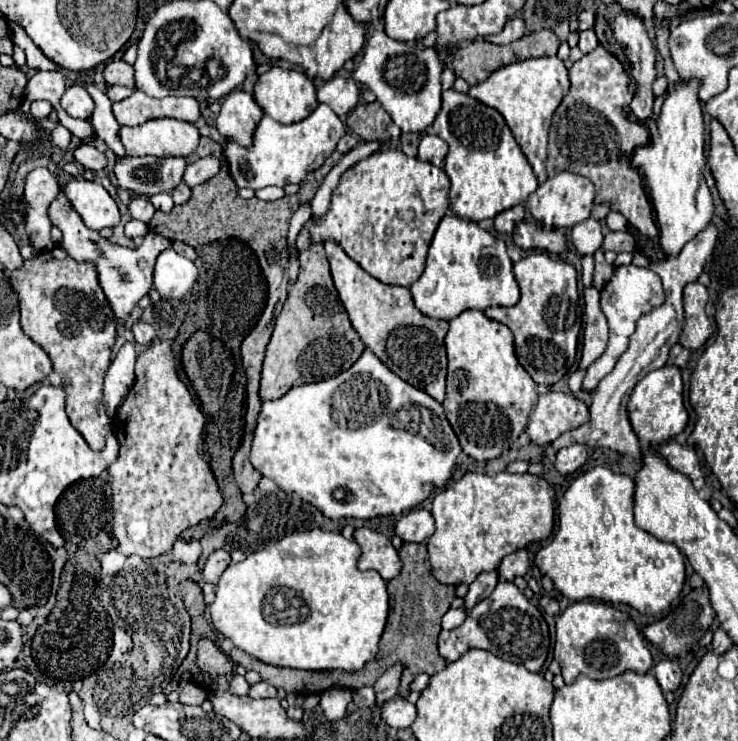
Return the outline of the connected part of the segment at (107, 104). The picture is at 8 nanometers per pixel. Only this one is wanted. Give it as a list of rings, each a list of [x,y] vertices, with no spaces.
[[[79,81],[79,85],[85,87],[89,91],[89,95],[93,97],[93,101],[95,101],[95,111],[91,115],[91,119],[93,119],[91,125],[97,131],[97,135],[105,141],[105,145],[107,145],[107,149],[111,153],[115,153],[117,157],[129,157],[125,153],[125,147],[121,145],[119,125],[117,125],[117,121],[115,121],[115,117],[111,113],[111,101],[109,101],[109,97],[101,89],[97,89],[93,83]]]

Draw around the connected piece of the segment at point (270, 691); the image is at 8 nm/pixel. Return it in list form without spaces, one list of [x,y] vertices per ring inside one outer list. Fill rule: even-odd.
[[[261,681],[257,685],[251,685],[249,697],[253,697],[253,699],[259,699],[259,697],[277,697],[277,689],[273,685]]]

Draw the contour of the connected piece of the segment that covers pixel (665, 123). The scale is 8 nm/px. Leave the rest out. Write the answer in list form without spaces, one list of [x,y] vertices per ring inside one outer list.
[[[687,81],[673,87],[657,117],[657,137],[633,153],[631,163],[645,173],[649,195],[659,225],[659,245],[667,257],[677,257],[681,249],[703,231],[713,217],[713,197],[705,183],[705,125],[697,97],[699,83]]]

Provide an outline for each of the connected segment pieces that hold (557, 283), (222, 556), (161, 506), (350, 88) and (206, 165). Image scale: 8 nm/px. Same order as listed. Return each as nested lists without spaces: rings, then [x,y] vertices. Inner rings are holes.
[[[535,251],[513,265],[515,279],[521,287],[521,299],[517,305],[503,309],[487,309],[485,315],[499,323],[505,323],[515,337],[515,353],[523,369],[537,385],[557,383],[575,363],[581,309],[577,293],[577,271],[565,261],[551,259],[545,251]]]
[[[223,549],[213,551],[213,553],[209,555],[203,571],[201,571],[203,581],[205,581],[205,583],[217,583],[219,577],[221,577],[221,573],[227,569],[229,563],[231,563],[231,557],[229,557],[227,551],[223,551]]]
[[[153,341],[139,357],[135,365],[135,383],[127,397],[119,405],[113,419],[113,433],[121,445],[119,457],[109,467],[109,485],[113,489],[113,537],[119,541],[117,551],[125,557],[137,553],[143,559],[167,553],[175,539],[199,521],[213,517],[223,503],[213,471],[205,459],[201,459],[197,445],[203,440],[205,415],[193,401],[187,385],[177,375],[177,361],[171,353],[171,341]]]
[[[335,77],[317,91],[317,99],[319,103],[329,105],[339,117],[345,117],[355,109],[359,101],[359,89],[351,77]]]
[[[205,157],[205,159],[199,159],[197,163],[191,163],[187,165],[185,169],[185,175],[183,175],[183,181],[189,185],[189,187],[195,187],[203,181],[207,181],[209,177],[213,177],[221,167],[221,161],[217,157]]]

